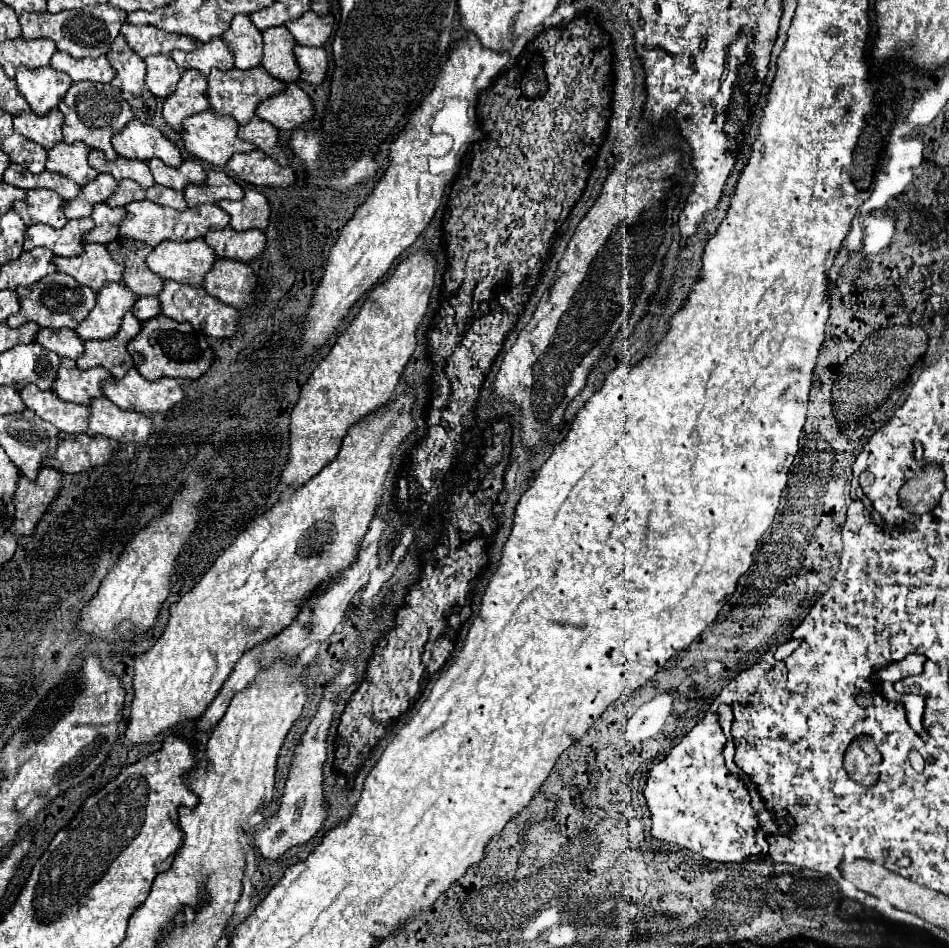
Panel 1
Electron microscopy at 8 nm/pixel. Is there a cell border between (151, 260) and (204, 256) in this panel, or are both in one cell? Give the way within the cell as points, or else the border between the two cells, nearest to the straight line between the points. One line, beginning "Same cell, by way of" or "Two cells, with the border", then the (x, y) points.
Same cell, by way of (152, 261), (173, 257)

